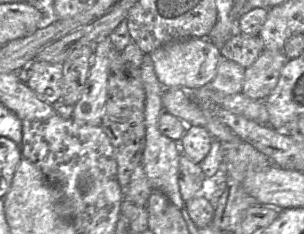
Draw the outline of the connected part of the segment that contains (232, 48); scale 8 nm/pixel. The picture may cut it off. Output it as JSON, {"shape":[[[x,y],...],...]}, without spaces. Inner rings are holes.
{"shape":[[[236,33],[221,47],[222,60],[233,61],[245,69],[250,67],[264,50],[261,38],[256,35]]]}

